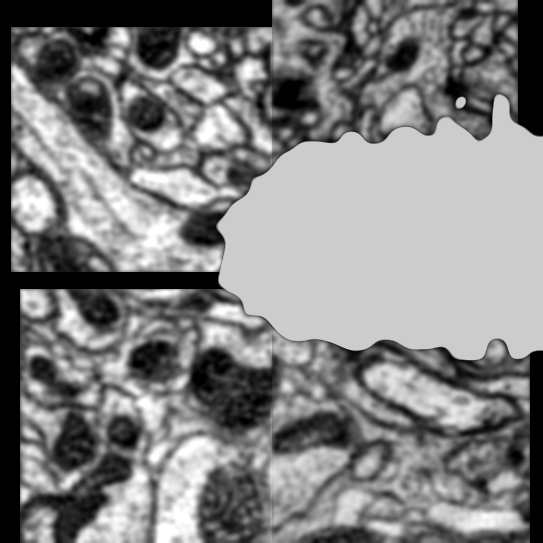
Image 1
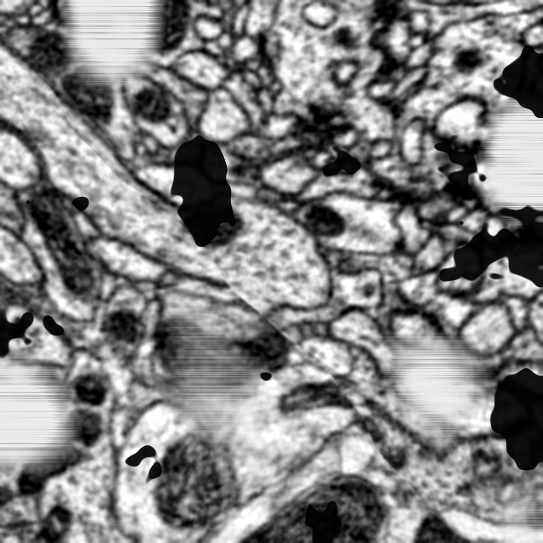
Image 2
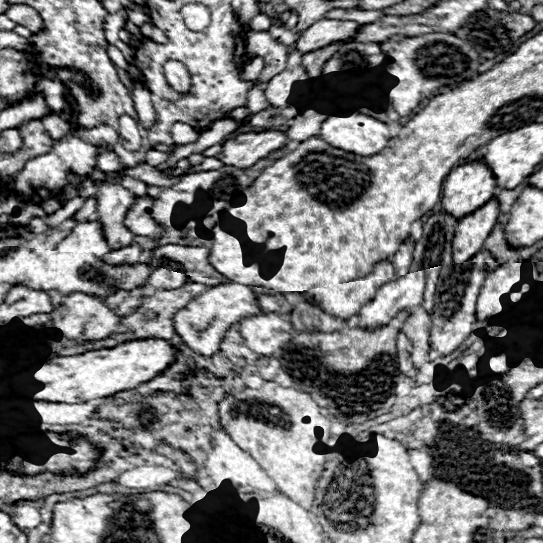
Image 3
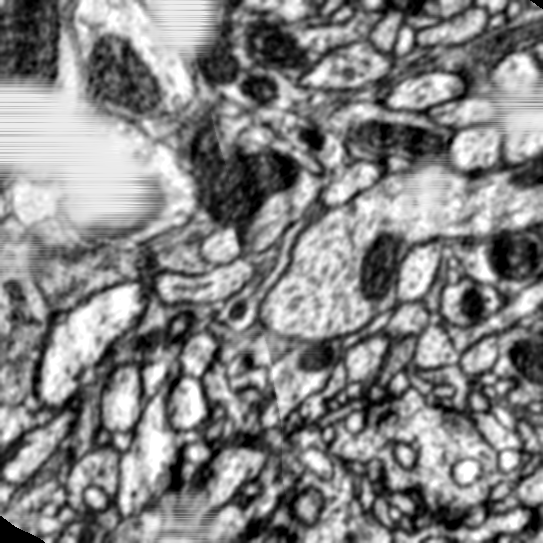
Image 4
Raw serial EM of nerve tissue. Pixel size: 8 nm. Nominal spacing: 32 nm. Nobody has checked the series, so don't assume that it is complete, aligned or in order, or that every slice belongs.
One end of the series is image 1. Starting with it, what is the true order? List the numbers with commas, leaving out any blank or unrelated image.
1, 2, 4, 3

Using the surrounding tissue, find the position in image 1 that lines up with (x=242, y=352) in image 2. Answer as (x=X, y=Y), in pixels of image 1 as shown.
(x=270, y=378)

